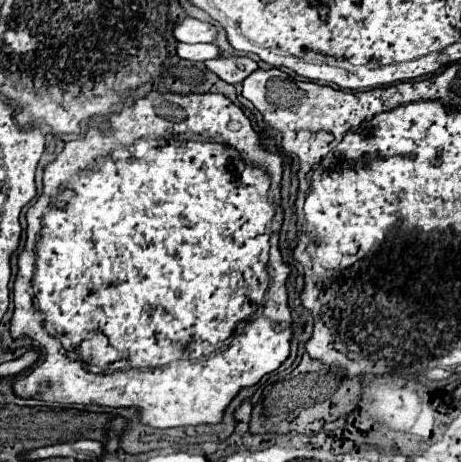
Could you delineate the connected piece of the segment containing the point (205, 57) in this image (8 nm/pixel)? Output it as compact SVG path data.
M177 43L177 55L181 59L189 59L189 61L209 61L209 59L221 57L221 49L215 43L207 43L207 45Z

